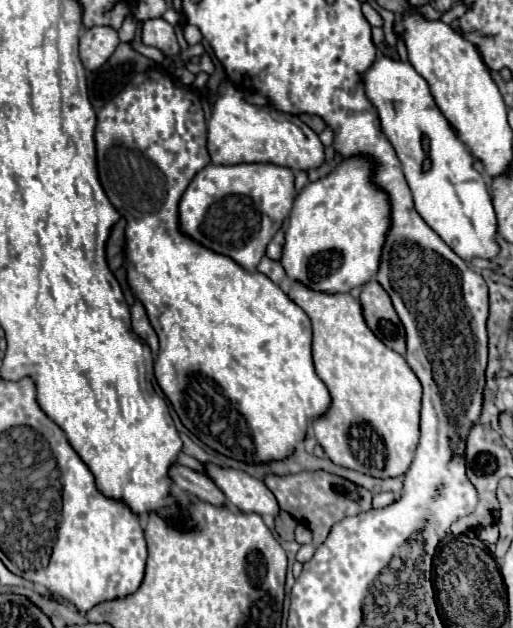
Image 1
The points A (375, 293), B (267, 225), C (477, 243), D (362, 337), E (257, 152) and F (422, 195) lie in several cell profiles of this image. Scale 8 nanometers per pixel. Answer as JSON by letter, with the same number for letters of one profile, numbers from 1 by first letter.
{"A":1,"B":2,"C":3,"D":4,"E":5,"F":3}

